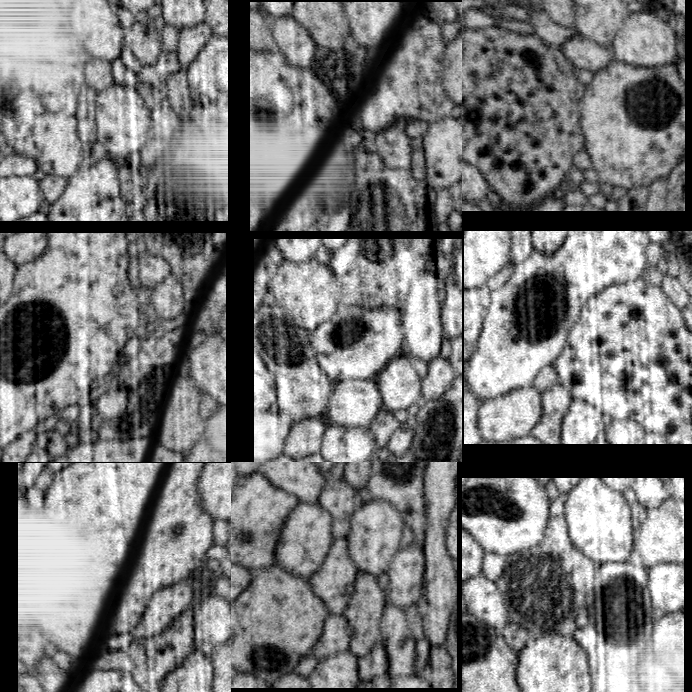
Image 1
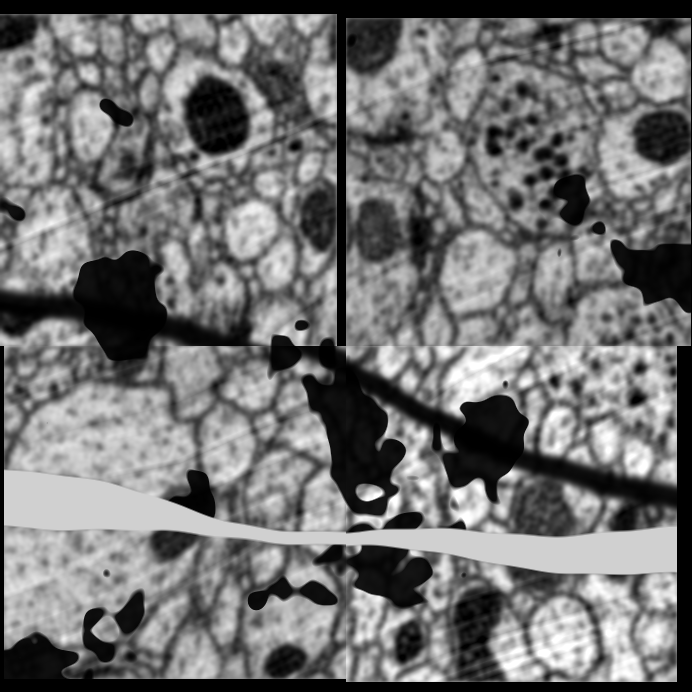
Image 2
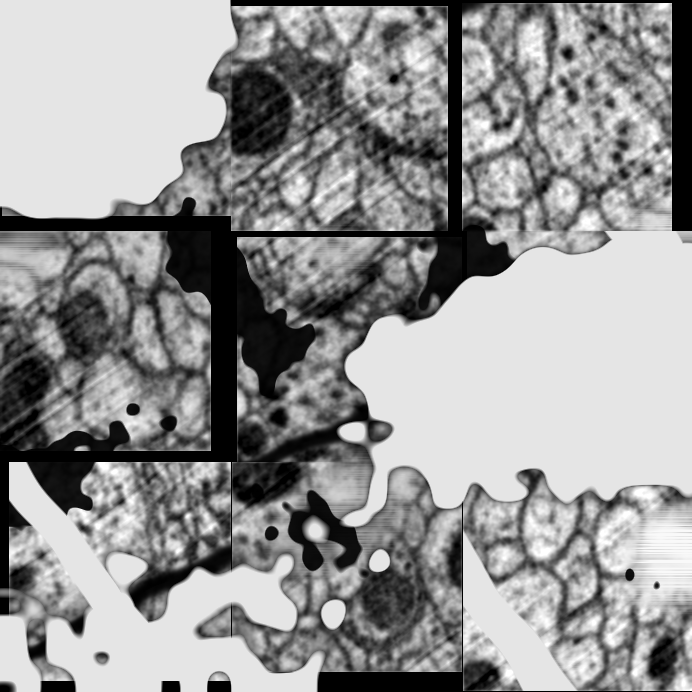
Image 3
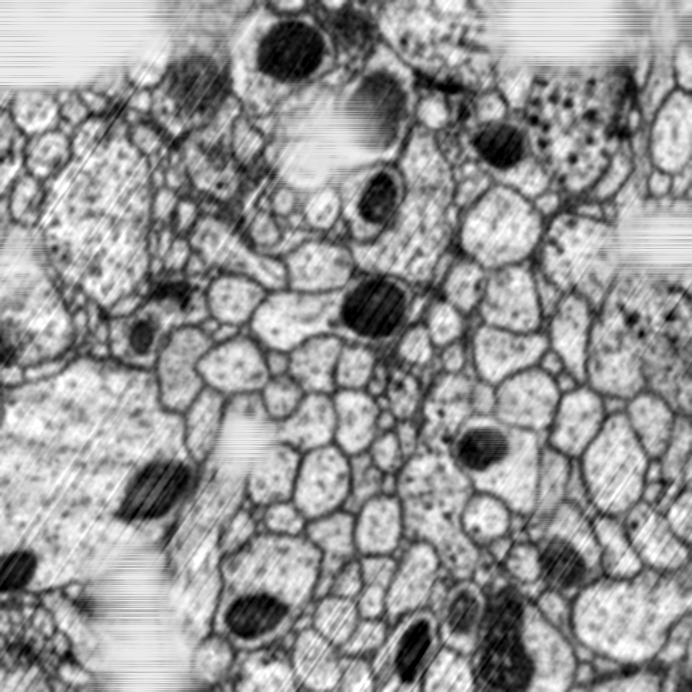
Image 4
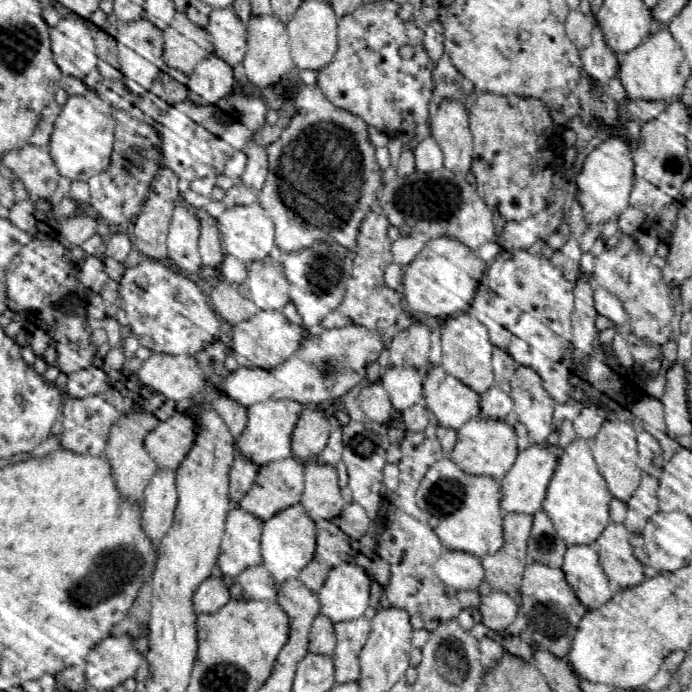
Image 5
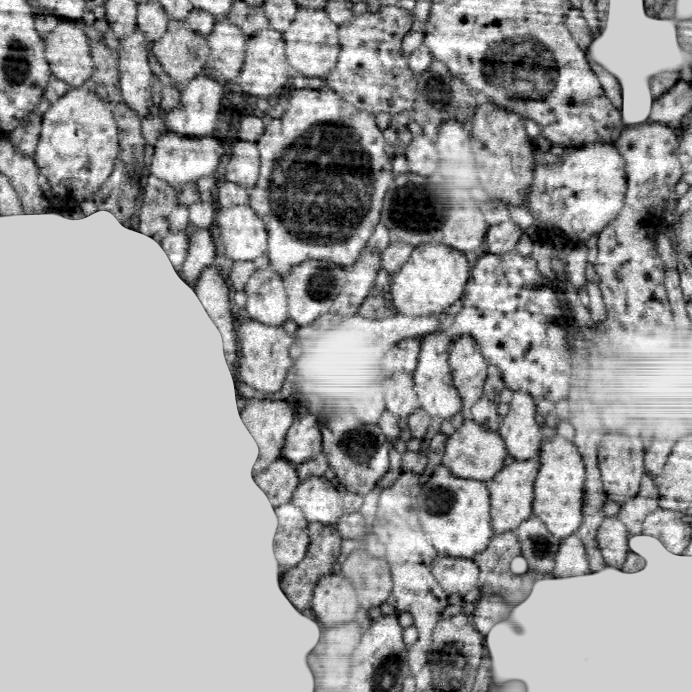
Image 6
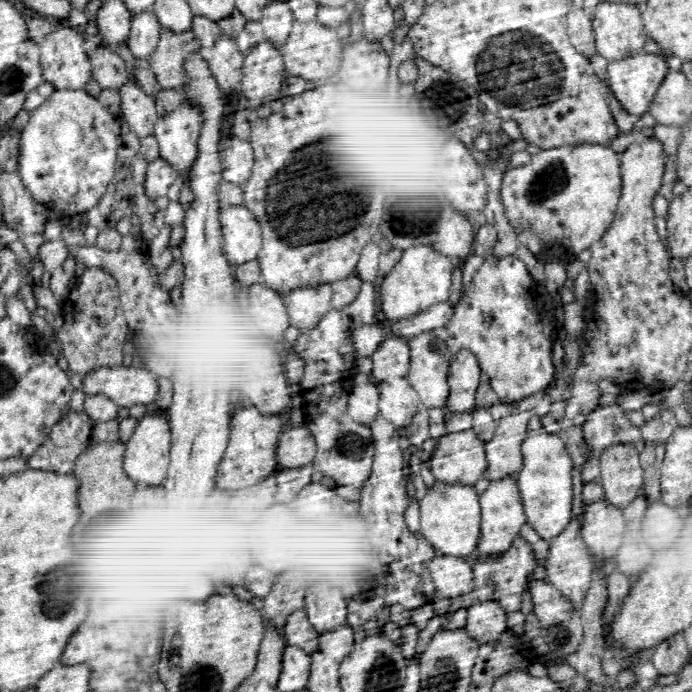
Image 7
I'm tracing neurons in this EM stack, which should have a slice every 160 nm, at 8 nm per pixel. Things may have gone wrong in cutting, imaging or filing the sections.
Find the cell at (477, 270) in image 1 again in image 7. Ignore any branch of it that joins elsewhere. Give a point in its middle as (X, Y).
(424, 276)

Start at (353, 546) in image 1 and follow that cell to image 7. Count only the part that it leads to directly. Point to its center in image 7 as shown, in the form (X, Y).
(325, 605)

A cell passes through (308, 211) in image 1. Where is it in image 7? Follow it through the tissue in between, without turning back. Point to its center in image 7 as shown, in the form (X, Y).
(267, 309)

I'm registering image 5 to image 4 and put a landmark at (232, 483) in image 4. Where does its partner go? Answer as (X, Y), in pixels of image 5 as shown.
(208, 553)

